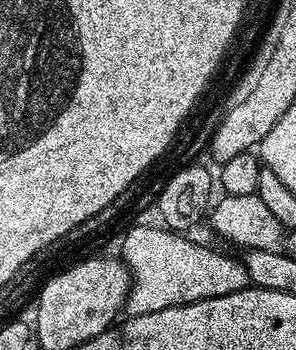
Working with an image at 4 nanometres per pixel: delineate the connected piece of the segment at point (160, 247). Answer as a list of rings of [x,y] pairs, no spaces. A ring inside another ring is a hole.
[[[138,224],[128,229],[122,240],[120,259],[130,271],[130,292],[126,295],[124,309],[127,317],[152,314],[156,310],[168,310],[172,306],[184,306],[208,298],[220,298],[224,294],[236,294],[236,290],[244,290],[250,284],[250,276],[241,259],[233,260],[230,256],[186,256],[187,237],[165,227],[157,227]]]

